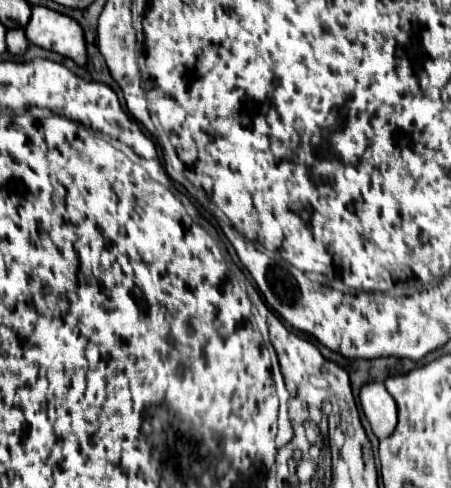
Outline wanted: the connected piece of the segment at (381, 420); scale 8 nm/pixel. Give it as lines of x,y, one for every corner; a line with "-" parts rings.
381,382
365,384
359,392
359,402
373,434
379,440
393,434
397,424
397,406

